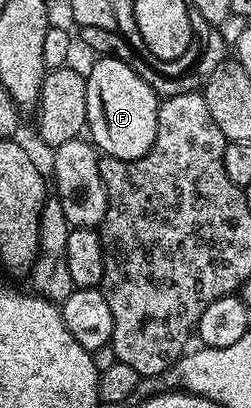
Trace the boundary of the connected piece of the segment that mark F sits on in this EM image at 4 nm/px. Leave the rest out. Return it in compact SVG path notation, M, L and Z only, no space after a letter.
M101 57L97 59L98 63L94 65L85 75L85 88L87 89L87 135L98 152L110 155L116 159L138 159L147 154L151 149L151 145L155 141L155 133L157 132L157 108L159 106L159 95L156 95L154 84L148 83L135 71L127 66L123 61L110 57Z

